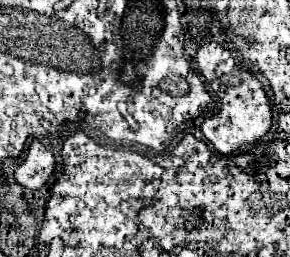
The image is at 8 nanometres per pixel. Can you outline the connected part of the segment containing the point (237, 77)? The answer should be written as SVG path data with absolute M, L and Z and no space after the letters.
M215 42L203 44L193 56L193 60L197 64L197 72L207 82L209 92L221 104L221 110L211 118L203 120L201 124L205 140L209 140L215 146L215 150L225 156L237 152L241 146L261 140L271 128L271 108L257 76L239 58L235 58L229 50L223 50Z

